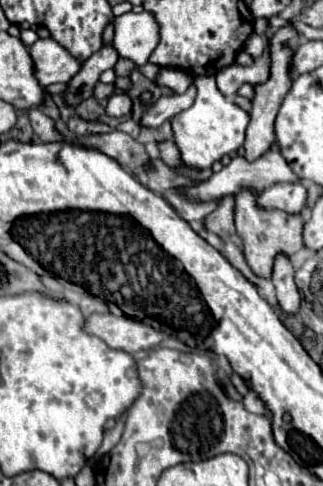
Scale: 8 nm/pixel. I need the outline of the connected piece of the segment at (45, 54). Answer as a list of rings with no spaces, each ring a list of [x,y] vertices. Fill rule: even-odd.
[[[51,37],[35,41],[33,47],[29,47],[29,55],[33,61],[33,73],[41,87],[51,83],[67,83],[81,67],[81,61],[77,61]]]

